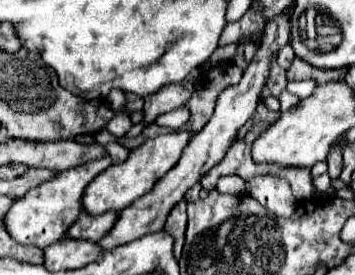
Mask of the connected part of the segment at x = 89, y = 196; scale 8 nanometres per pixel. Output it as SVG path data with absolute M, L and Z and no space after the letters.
M189 131L167 133L167 135L159 135L155 139L149 139L143 145L139 145L137 149L133 149L129 153L127 161L107 167L103 173L99 173L87 185L87 189L83 191L83 197L81 197L83 211L89 213L89 215L101 215L101 213L107 213L107 211L121 211L123 207L131 205L141 195L149 193L153 189L155 181L159 181L179 161L179 157L181 157L185 145L189 143L189 139L191 139Z

